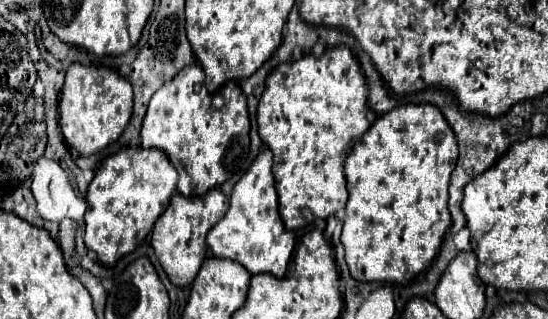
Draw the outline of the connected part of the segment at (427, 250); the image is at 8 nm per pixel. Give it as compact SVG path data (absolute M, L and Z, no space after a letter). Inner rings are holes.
M401 105L381 115L363 135L363 143L355 143L345 159L345 177L349 201L345 207L345 223L341 243L351 277L357 281L401 283L431 267L439 253L443 237L451 225L447 209L449 175L459 157L457 139L435 105Z

